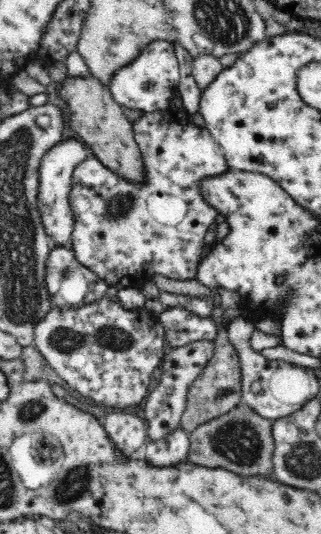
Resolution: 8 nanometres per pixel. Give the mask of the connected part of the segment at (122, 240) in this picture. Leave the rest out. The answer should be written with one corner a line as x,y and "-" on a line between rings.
168,107
154,113
144,113
138,121
132,123
132,129
142,153
142,169
146,177
144,181
132,183
120,177
104,163
100,163
94,153
74,169
68,199
74,217
74,255
82,263
82,267
94,271
102,281
106,281
110,287
116,287
118,291
126,287
142,289
148,281
154,279
154,275
166,275
180,281
196,279
202,261
204,235
218,217
218,211
202,199
198,181
228,171
224,151
212,137
210,129
196,125
194,117
186,109

